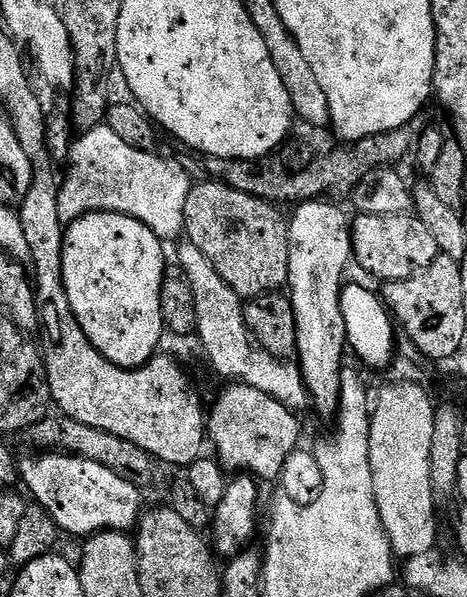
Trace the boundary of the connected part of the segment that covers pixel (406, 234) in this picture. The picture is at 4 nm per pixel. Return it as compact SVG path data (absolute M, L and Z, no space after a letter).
M358 214L352 222L352 250L357 263L379 281L403 281L430 267L440 256L435 237L418 216Z

